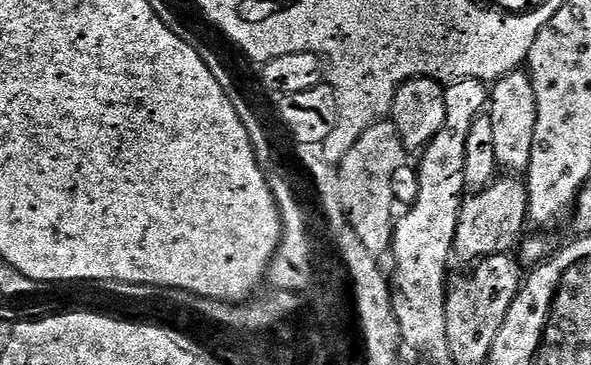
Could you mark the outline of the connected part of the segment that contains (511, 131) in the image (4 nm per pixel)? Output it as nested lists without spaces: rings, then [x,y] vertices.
[[[527,70],[511,71],[509,75],[503,75],[491,84],[490,114],[494,121],[494,157],[497,164],[508,173],[527,172],[538,125],[538,97],[532,84],[532,76]]]

